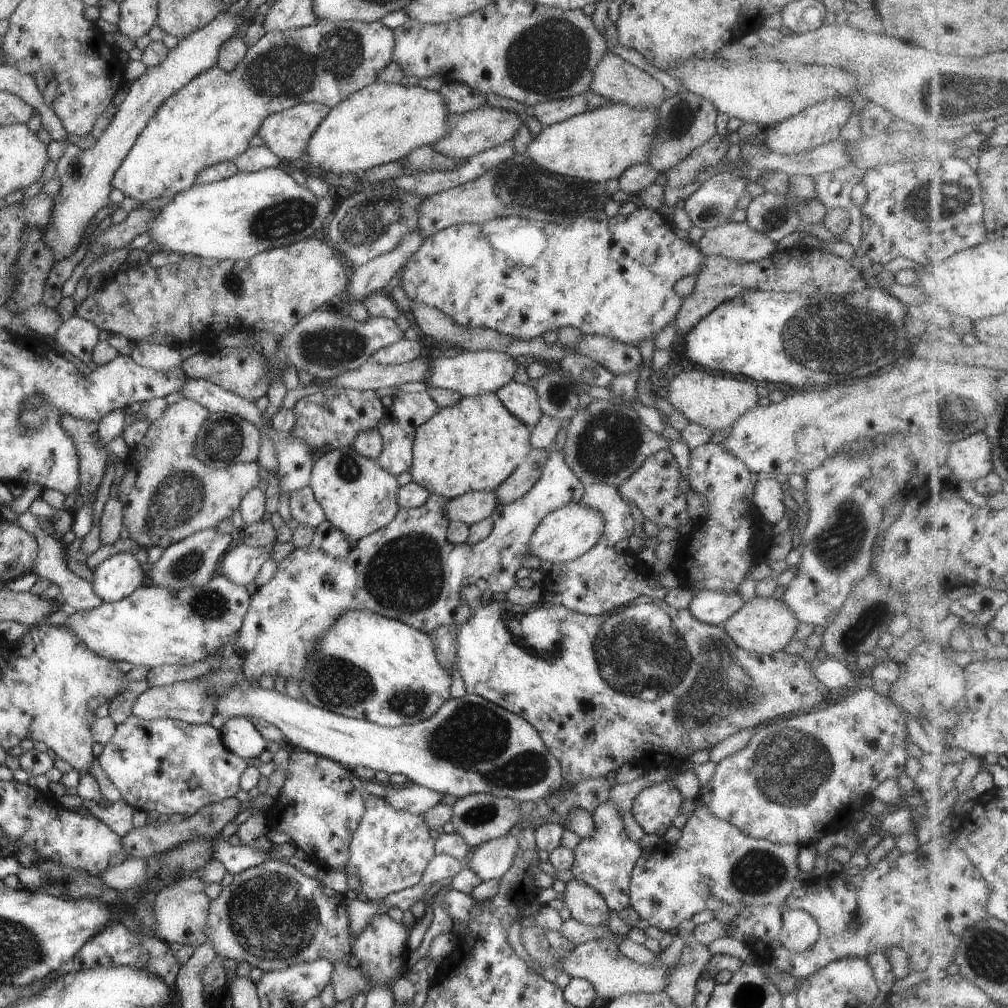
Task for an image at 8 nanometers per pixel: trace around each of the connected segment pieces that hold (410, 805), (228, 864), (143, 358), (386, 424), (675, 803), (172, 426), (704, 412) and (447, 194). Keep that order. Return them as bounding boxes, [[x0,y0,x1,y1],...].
[[382,784,443,815],[213,837,270,875],[129,343,182,371],[376,391,437,476],[630,782,683,838],[118,397,259,549],[666,366,757,430],[418,153,609,239]]

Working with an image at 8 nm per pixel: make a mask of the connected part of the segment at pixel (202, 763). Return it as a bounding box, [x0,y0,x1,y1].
[96,715,247,818]

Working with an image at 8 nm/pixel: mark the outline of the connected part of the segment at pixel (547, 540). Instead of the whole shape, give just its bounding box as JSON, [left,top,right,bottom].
[526,503,603,562]

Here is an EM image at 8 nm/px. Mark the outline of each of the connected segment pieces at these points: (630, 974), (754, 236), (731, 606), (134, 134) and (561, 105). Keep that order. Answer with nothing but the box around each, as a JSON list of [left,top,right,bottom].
[[555,935,683,1002],[697,221,776,261],[687,589,743,626],[41,12,242,264],[526,89,609,128]]

